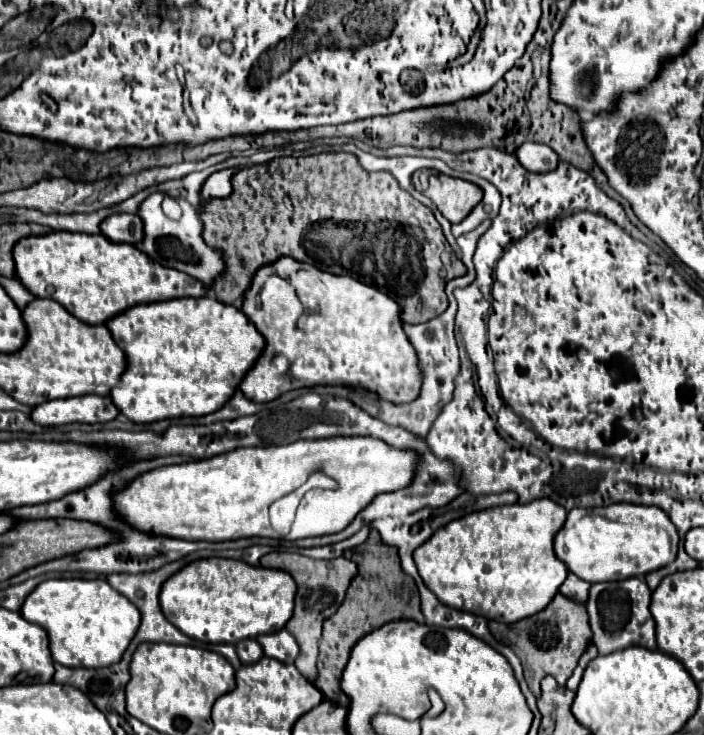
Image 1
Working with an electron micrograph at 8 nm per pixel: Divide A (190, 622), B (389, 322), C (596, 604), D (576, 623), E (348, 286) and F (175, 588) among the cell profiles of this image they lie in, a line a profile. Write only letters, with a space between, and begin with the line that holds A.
A F
B E
C
D

